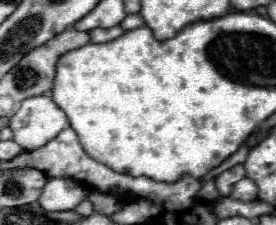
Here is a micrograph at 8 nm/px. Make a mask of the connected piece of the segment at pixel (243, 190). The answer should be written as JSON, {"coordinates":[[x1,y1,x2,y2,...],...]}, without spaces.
{"coordinates":[[242,178,242,182,238,182,232,188,230,198,240,200,240,202,252,202,252,200,256,200,256,192,258,192,258,188,254,186,254,182,250,182,250,178]]}

